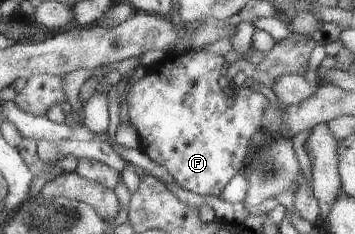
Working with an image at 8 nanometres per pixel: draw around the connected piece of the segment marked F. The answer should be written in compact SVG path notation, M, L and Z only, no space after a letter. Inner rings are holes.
M203 49L166 54L160 62L148 66L147 72L125 93L128 120L136 128L140 151L165 168L178 186L194 194L219 196L229 179L241 172L249 157L249 139L259 129L268 102L261 92L252 91L244 83L227 90L223 84L226 65L223 56Z

